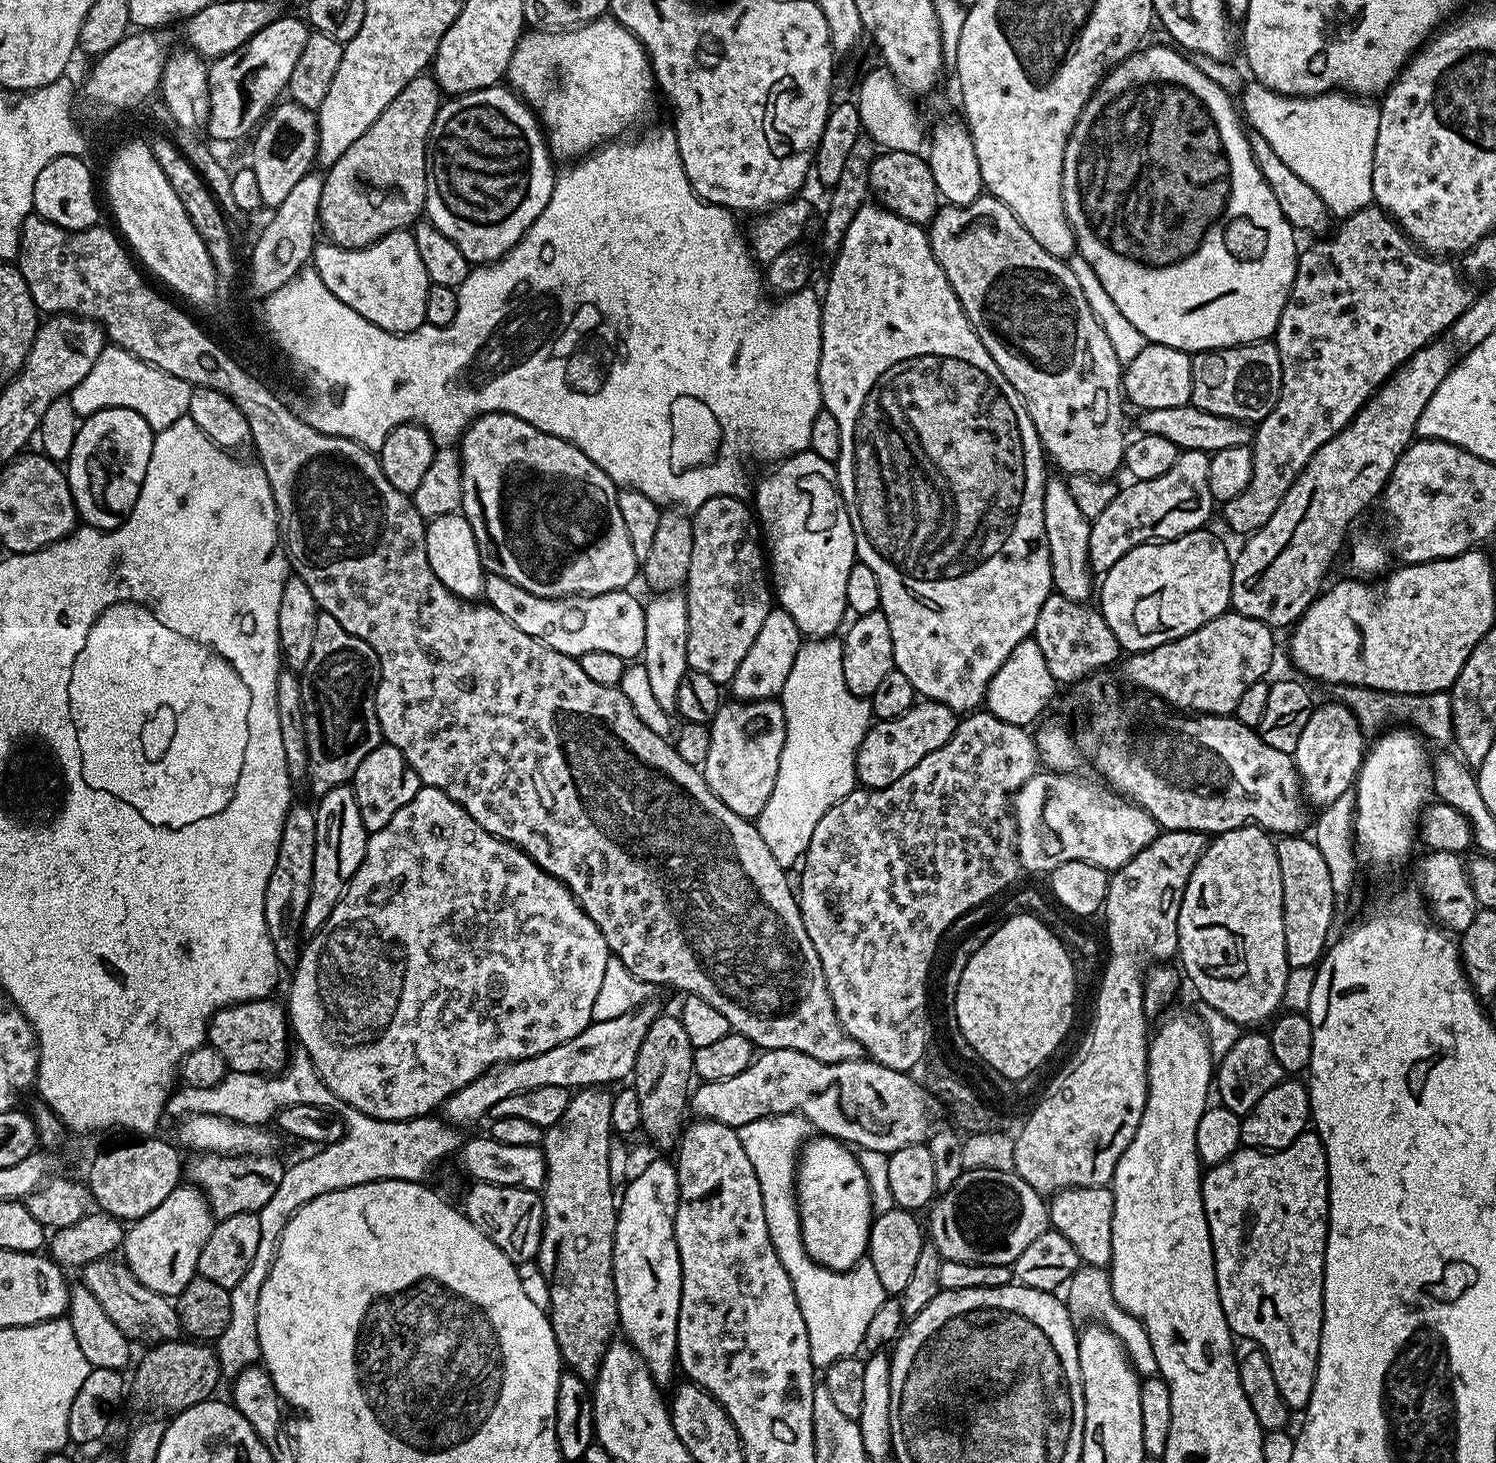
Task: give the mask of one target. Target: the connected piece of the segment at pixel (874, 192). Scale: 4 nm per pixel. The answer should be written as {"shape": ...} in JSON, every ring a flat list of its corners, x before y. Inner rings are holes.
{"shape":[[881,151,870,166,868,191,887,211,909,220,911,224,921,226,932,223,932,219,936,217,936,209,942,204,938,182,934,182,934,174,930,174,928,161,920,152]]}

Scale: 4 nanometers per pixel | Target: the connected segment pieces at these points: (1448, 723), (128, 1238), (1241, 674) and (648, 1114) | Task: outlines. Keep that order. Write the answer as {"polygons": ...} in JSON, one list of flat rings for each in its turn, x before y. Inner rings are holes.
{"polygons":[[[1337,684,1332,692,1333,699,1346,705,1358,718,1365,739,1375,739,1390,723,1395,722,1410,725,1423,735,1428,734,1429,741,1432,739,1448,745,1453,741,1453,706,1449,691,1402,695,1400,692,1375,691,1373,688,1356,687,1353,684]],[[195,1186,175,1188,150,1214,135,1221,124,1233,123,1263,142,1286,169,1298,179,1296,191,1280,197,1276,198,1258,202,1258,202,1246,210,1238,214,1227,212,1207,204,1193]],[[1229,610,1182,638,1154,646,1145,652,1131,653,1127,657,1128,661,1123,661,1124,676,1132,683,1129,685,1157,696,1173,709,1183,710,1188,714,1230,716,1235,713,1238,698,1242,698,1244,691,1269,675,1268,667,1276,652,1276,640,1272,636,1275,636,1273,629,1258,618,1246,618,1246,614]],[[660,1014,646,1030,646,1038,642,1038,642,1046,636,1055,630,1084,637,1092,641,1107,640,1128,660,1148,675,1149,686,1127,684,1108,686,1112,690,1104,690,1085,694,1080,693,1051,686,1030,682,1030,679,1015]]]}

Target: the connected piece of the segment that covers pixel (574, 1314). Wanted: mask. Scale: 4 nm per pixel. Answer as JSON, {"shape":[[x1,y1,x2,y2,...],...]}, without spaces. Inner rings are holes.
{"shape":[[593,1086,579,1089,579,1091,573,1095,572,1101,566,1106,566,1111,562,1114,562,1118,558,1118,558,1122,554,1122,547,1128,542,1136,544,1161,546,1162,548,1177,545,1178,544,1187,542,1189,542,1199,544,1202,544,1229,542,1230,542,1238,540,1239,538,1270,546,1278,548,1289,550,1290,550,1319,552,1321,556,1345,560,1351,561,1361,585,1382,595,1381,602,1358,606,1354,608,1345,612,1343,620,1323,618,1298,616,1297,614,1274,612,1273,612,1251,614,1250,614,1242,612,1240,616,1237,616,1214,618,1211,618,1196,617,1193,612,1193,615,1192,614,1185,610,1182,610,1146,614,1139,614,1131,611,1122,612,1100,613,1093,605,1090,603,1087]]}

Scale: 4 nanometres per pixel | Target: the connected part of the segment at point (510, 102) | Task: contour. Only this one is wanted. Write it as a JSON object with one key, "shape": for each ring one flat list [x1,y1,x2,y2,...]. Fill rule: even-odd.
{"shape":[[511,87,483,88,482,90,474,90,461,96,445,99,441,103,438,114,434,118,434,126,428,135,428,173,426,174,426,202,424,203,427,219,450,242,454,242,455,246,458,246,470,265,479,266,481,264,490,264,493,260,501,260,522,239,526,234,526,230,530,230,530,226,538,218,538,214,542,214,542,210,546,210,546,202,550,202,558,175,557,169,552,169,552,164,554,165,554,160,549,153,548,142,545,133,542,131,537,113,529,108,512,91]]}

